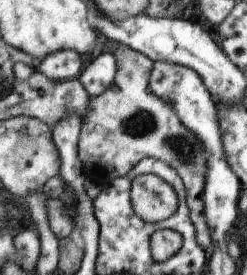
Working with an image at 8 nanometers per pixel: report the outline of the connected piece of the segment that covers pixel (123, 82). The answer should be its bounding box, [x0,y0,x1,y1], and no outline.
[77,45,211,253]

